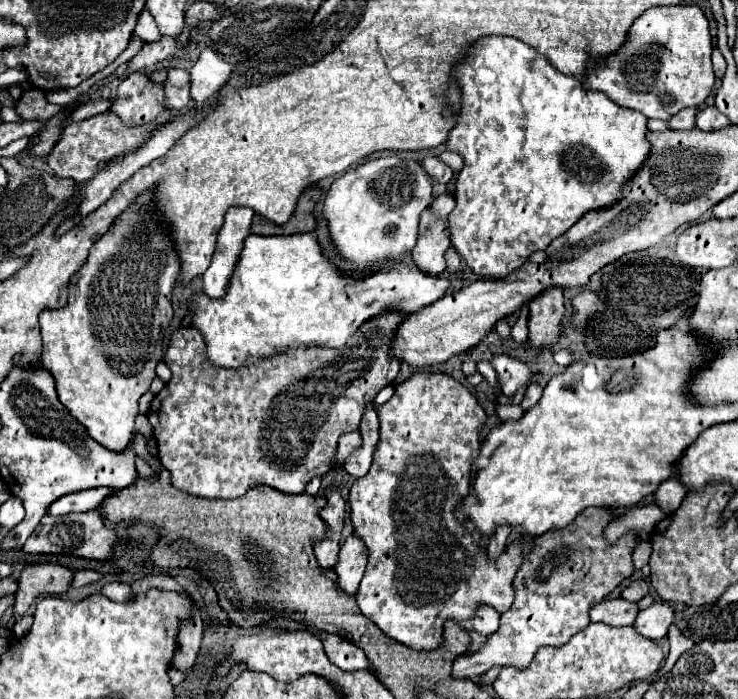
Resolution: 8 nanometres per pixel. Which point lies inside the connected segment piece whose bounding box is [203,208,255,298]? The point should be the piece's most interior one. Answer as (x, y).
(237, 227)

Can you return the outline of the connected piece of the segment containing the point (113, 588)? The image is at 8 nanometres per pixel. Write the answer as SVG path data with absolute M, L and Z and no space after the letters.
M121 582L105 584L101 592L103 592L109 600L115 600L115 602L127 602L127 600L131 600L131 596L133 596L133 590L131 590L127 584L121 584Z

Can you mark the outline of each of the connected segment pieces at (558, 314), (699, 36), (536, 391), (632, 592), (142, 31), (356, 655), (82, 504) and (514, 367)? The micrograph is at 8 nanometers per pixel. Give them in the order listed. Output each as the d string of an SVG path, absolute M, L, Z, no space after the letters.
M549 288L539 298L529 302L529 344L533 350L553 346L561 338L565 304L561 288Z
M663 6L641 14L629 40L613 56L607 56L597 70L589 70L583 86L607 94L615 104L637 110L647 118L669 120L683 108L701 106L711 94L715 74L711 66L709 22L699 6Z
M529 384L527 392L525 392L525 398L523 398L523 402L521 402L521 408L523 408L523 410L533 408L533 406L537 404L537 400L539 400L541 392L543 392L543 388L541 388L539 384Z
M635 580L627 590L623 590L623 598L631 602L639 602L647 594L649 594L649 584L645 580Z
M143 10L139 20L137 20L137 26L135 26L135 34L143 40L143 42L155 42L155 40L161 40L161 32L157 30L157 24L153 20L153 16L149 14L149 10Z
M323 632L321 637L327 658L337 664L337 668L347 670L347 672L355 672L355 670L365 670L375 674L373 670L369 670L369 662L365 658L365 654L355 644L335 635Z
M93 488L93 490L83 490L75 494L61 496L49 506L51 516L63 516L69 512L89 512L89 510L99 510L101 502L113 494L113 488Z
M499 354L499 356L493 356L491 358L491 364L497 372L497 378L501 380L501 386L503 386L503 394L507 398L513 398L515 392L523 386L523 384L529 384L529 376L531 376L531 368L529 364L513 358L513 356L507 356L507 354Z

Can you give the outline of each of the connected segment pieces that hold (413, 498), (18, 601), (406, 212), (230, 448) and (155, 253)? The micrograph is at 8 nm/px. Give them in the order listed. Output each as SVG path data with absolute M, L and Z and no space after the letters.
M413 374L407 382L399 384L397 390L393 392L391 400L387 404L383 404L379 408L379 422L381 422L381 440L379 446L375 450L373 456L373 466L371 470L363 476L357 478L355 484L351 486L349 492L349 506L351 506L351 522L355 528L355 536L359 540L365 542L367 546L367 568L365 568L365 576L361 580L361 586L355 594L357 604L361 608L361 614L365 614L365 618L369 618L371 622L375 622L387 636L397 638L399 642L413 648L414 650L435 650L443 644L443 624L447 620L455 620L455 622L467 622L471 618L475 618L477 614L477 606L491 606L499 612L509 610L509 606L513 604L513 578L523 562L523 548L513 542L509 544L503 554L495 560L489 560L489 556L485 554L485 548L481 546L481 538L477 538L477 534L473 534L473 526L461 526L461 522L457 522L457 502L461 502L461 498L465 498L465 494L469 494L469 482L471 482L471 464L477 458L479 450L481 450L481 430L485 426L487 414L483 410L483 406L477 402L477 398L465 388L461 386L457 380L453 380L451 376L445 374Z
M33 564L33 566L27 566L23 572L21 572L21 578L19 578L19 592L15 594L15 614L25 614L29 610L29 606L33 604L35 598L39 596L53 596L53 594L65 594L69 590L73 582L73 572L65 566L59 566L59 564Z
M379 156L347 170L331 184L325 198L323 216L329 222L331 238L343 258L351 260L359 268L381 266L385 262L401 262L403 256L411 252L419 234L419 214L431 204L431 200L431 178L419 162L401 160L399 156Z
M387 312L365 322L341 350L289 350L289 354L261 358L261 362L241 366L241 370L213 366L213 362L205 358L203 334L193 326L177 328L171 334L165 354L165 364L171 368L173 378L153 398L147 412L159 450L159 462L171 472L173 486L203 498L241 498L259 484L283 494L305 492L311 478L331 470L339 436L357 430L367 404L381 388L395 382L401 362L391 358L391 342L403 318L405 314Z
M147 194L131 204L117 224L91 248L89 258L75 280L69 284L69 302L59 310L43 310L39 316L43 354L41 362L57 382L59 400L87 428L87 432L107 450L123 452L131 440L133 422L139 414L139 398L149 390L155 378L155 366L161 356L155 354L155 344L161 330L169 326L171 290L179 276L181 262L167 236L165 226L151 214L151 198Z

